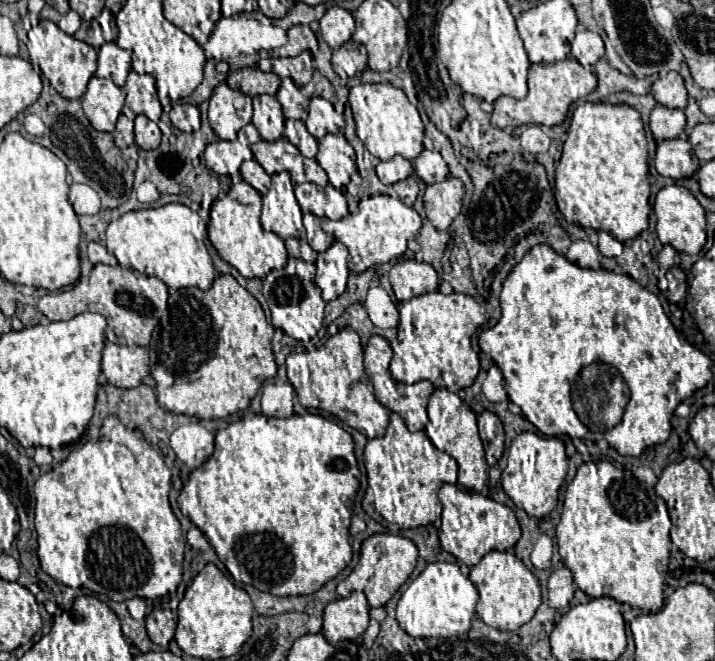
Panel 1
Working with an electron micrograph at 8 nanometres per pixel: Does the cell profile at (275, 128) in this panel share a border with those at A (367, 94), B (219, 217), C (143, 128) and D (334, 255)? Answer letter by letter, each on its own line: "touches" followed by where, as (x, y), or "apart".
A: apart
B: apart
C: apart
D: apart

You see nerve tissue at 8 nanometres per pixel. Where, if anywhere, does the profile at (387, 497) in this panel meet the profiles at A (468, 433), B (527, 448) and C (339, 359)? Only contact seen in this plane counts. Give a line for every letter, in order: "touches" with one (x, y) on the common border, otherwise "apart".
A: touches (445, 452)
B: apart
C: touches (385, 429)

